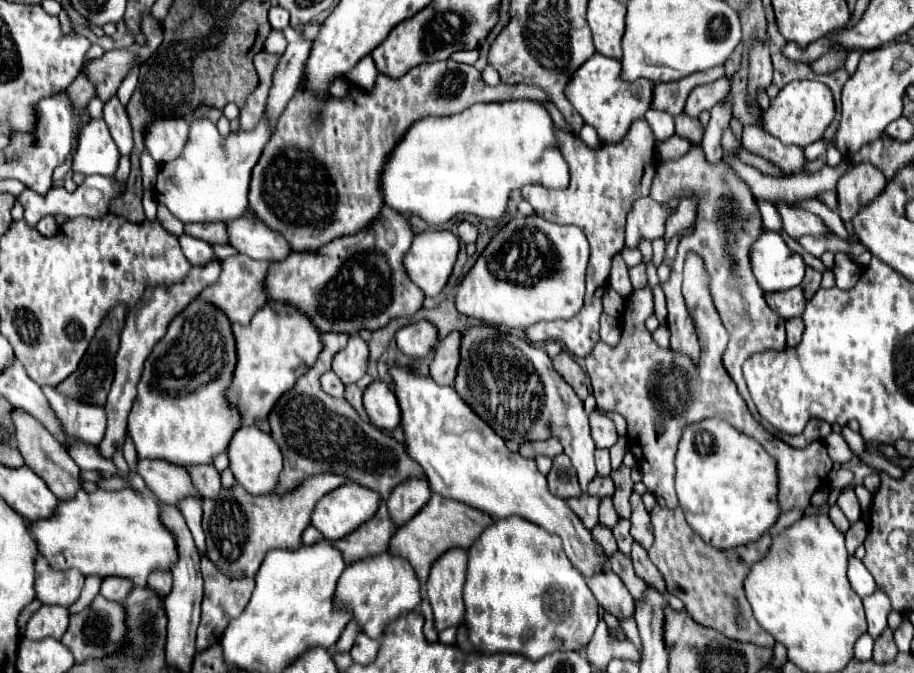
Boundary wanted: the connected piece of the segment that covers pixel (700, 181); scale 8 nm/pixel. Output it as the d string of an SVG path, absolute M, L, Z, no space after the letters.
M691 144L689 152L683 158L663 162L657 168L649 196L659 204L667 204L673 198L677 198L677 200L695 198L697 200L697 218L693 224L693 232L681 238L671 278L665 284L661 284L661 288L667 296L667 310L669 310L667 324L671 330L671 348L685 352L693 360L699 358L697 334L695 334L693 322L689 320L681 290L685 252L695 250L703 256L703 260L707 264L707 272L711 276L711 290L715 294L715 306L721 314L721 320L723 320L727 332L729 332L729 344L727 344L727 350L723 354L723 366L727 368L729 376L737 384L743 400L747 402L747 406L751 410L751 414L773 436L781 438L787 444L793 444L795 448L803 448L811 440L817 440L817 438L823 440L831 432L831 424L827 424L823 420L811 420L799 436L789 436L785 432L775 430L771 424L767 424L767 420L763 420L759 414L755 414L757 408L755 408L755 404L747 392L747 386L743 382L741 366L749 358L749 354L759 352L759 350L767 350L767 348L771 348L771 350L783 350L785 348L785 320L781 316L777 316L775 312L771 312L771 308L767 306L767 302L763 298L763 290L761 290L759 282L755 280L755 274L751 268L751 246L763 234L761 212L757 208L757 200L755 200L751 188L735 174L735 170L731 168L731 164L725 158L711 164L705 158L701 144Z

